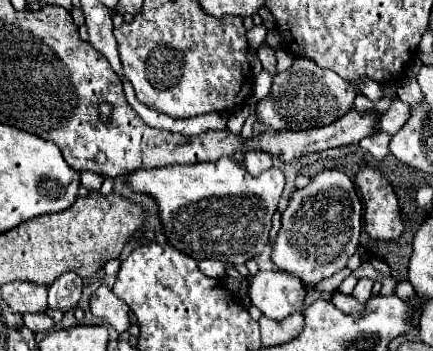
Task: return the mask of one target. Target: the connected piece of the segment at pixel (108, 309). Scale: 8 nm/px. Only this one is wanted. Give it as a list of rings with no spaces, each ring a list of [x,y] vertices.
[[[104,285],[98,287],[94,291],[94,295],[90,297],[90,311],[92,311],[92,315],[110,323],[118,333],[124,333],[130,327],[130,321],[128,321],[130,307],[122,299],[118,299],[112,293],[112,289],[108,289]]]

